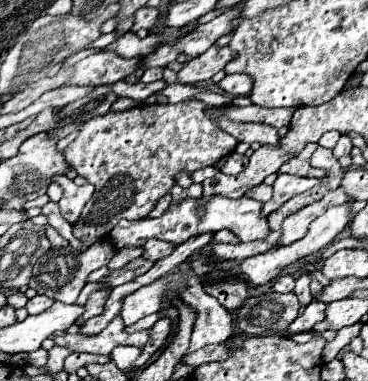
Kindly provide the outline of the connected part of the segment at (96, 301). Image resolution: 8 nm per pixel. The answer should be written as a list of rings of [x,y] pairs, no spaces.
[[[104,288],[96,290],[96,292],[88,298],[88,302],[84,304],[84,314],[76,320],[76,324],[80,326],[80,324],[84,324],[86,320],[90,320],[92,316],[98,316],[98,314],[104,310],[104,302],[108,300],[108,296],[110,296],[108,290],[104,290]]]

